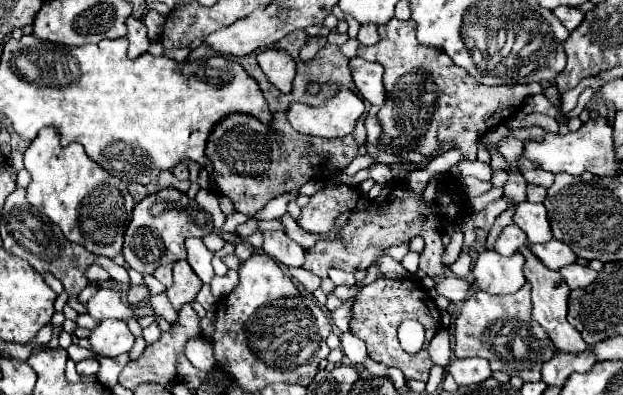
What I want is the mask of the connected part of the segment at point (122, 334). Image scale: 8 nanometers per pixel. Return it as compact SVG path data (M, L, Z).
M105 319L89 335L91 349L101 357L117 357L131 351L135 337L125 321Z

